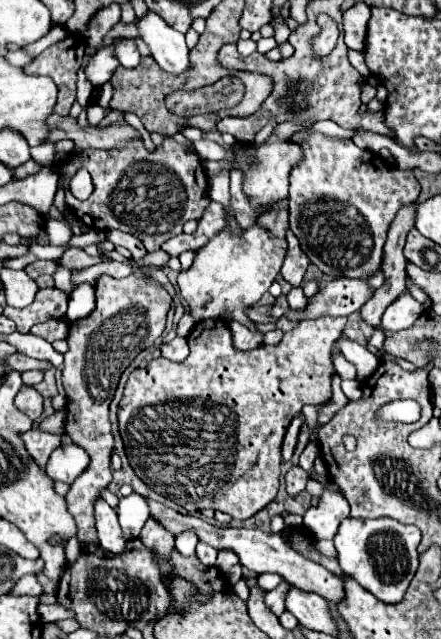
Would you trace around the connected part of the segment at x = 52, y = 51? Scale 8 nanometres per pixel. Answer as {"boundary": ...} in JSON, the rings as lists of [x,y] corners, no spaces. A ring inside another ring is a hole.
{"boundary":[[[62,40],[46,48],[32,64],[24,70],[32,76],[50,76],[58,86],[56,114],[70,114],[70,106],[76,100],[76,74],[82,64],[82,54],[70,48],[70,40]]]}

